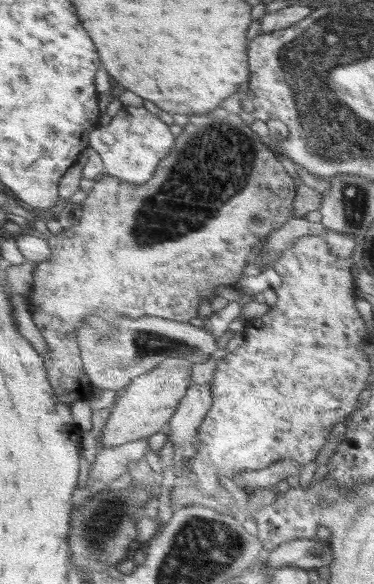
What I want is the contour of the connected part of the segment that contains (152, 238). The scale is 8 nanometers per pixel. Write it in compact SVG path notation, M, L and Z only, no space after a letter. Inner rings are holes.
M215 108L210 112L193 114L188 117L188 123L184 126L182 134L175 138L174 146L170 149L169 155L158 163L158 170L154 172L154 176L151 176L149 181L143 182L141 185L131 185L110 175L95 181L92 191L88 193L85 202L77 210L78 220L75 226L68 228L68 230L64 229L62 233L56 234L56 236L50 235L47 239L51 248L51 256L45 262L38 263L36 269L34 269L34 284L28 296L28 304L36 329L39 334L44 336L44 342L46 342L48 350L46 358L50 358L50 360L44 360L44 364L49 383L53 388L53 393L62 403L90 401L90 398L92 398L92 392L82 390L82 388L88 388L88 386L82 386L87 374L83 369L81 359L78 358L77 334L74 334L76 328L82 326L84 318L88 318L90 314L98 314L104 320L114 320L114 318L120 318L120 316L128 316L128 318L159 316L176 322L188 322L197 317L197 308L201 296L215 296L214 290L220 284L231 285L238 282L248 265L248 257L254 244L265 242L272 232L294 219L294 200L297 194L294 179L282 167L282 163L276 159L276 155L270 149L267 149L265 142L261 140L258 134L252 131L248 124L244 123L238 113L229 112L223 108Z

